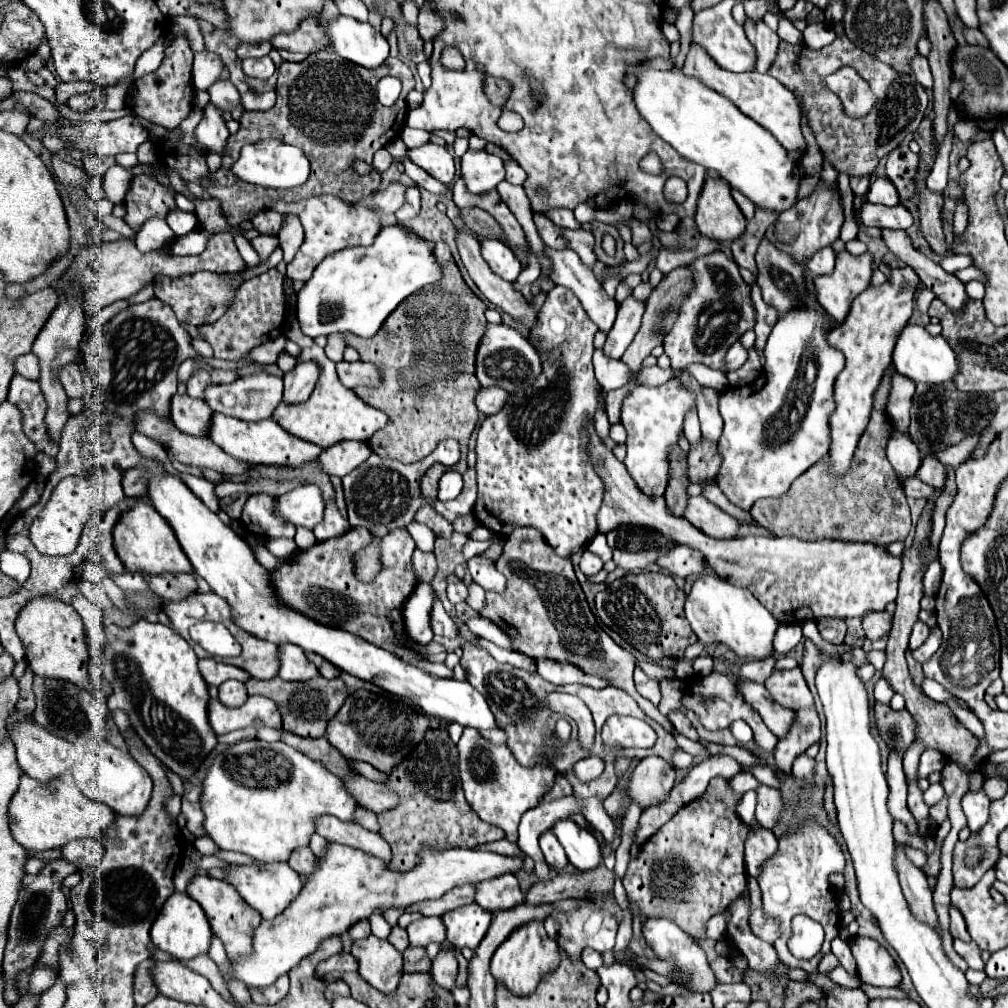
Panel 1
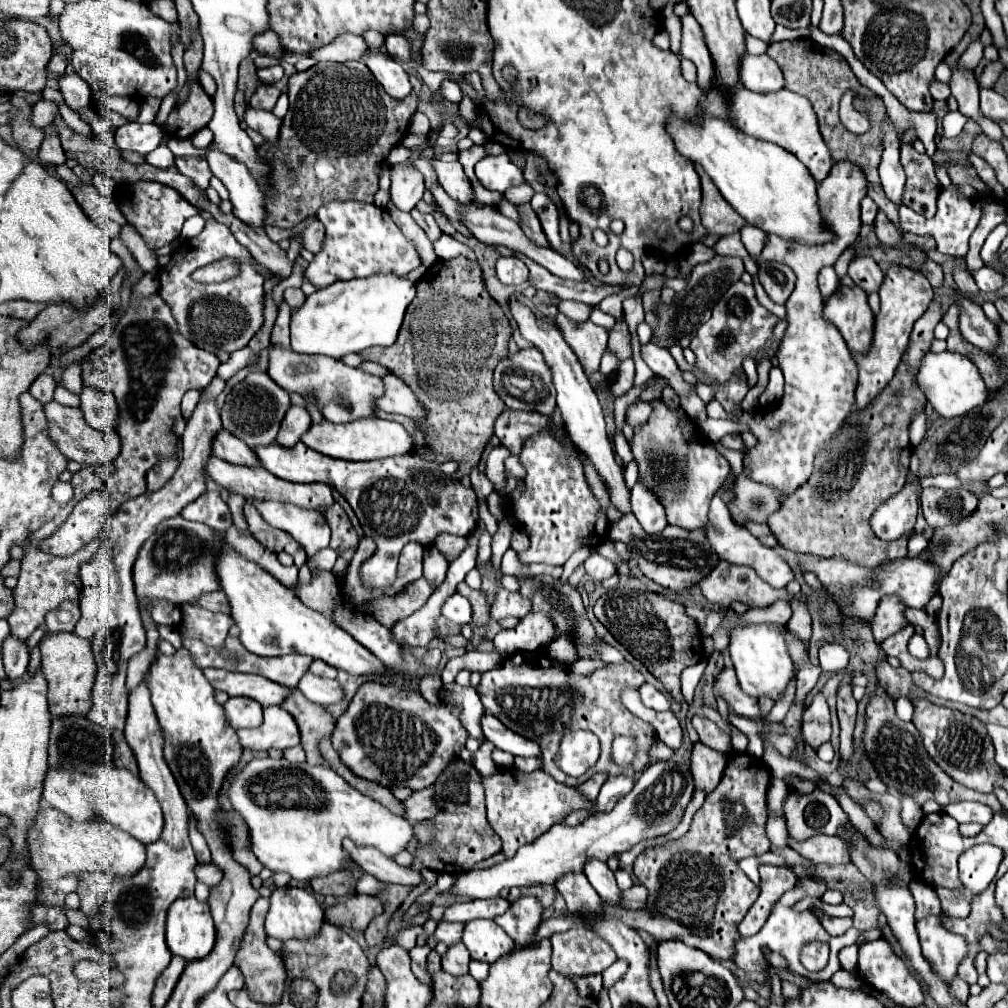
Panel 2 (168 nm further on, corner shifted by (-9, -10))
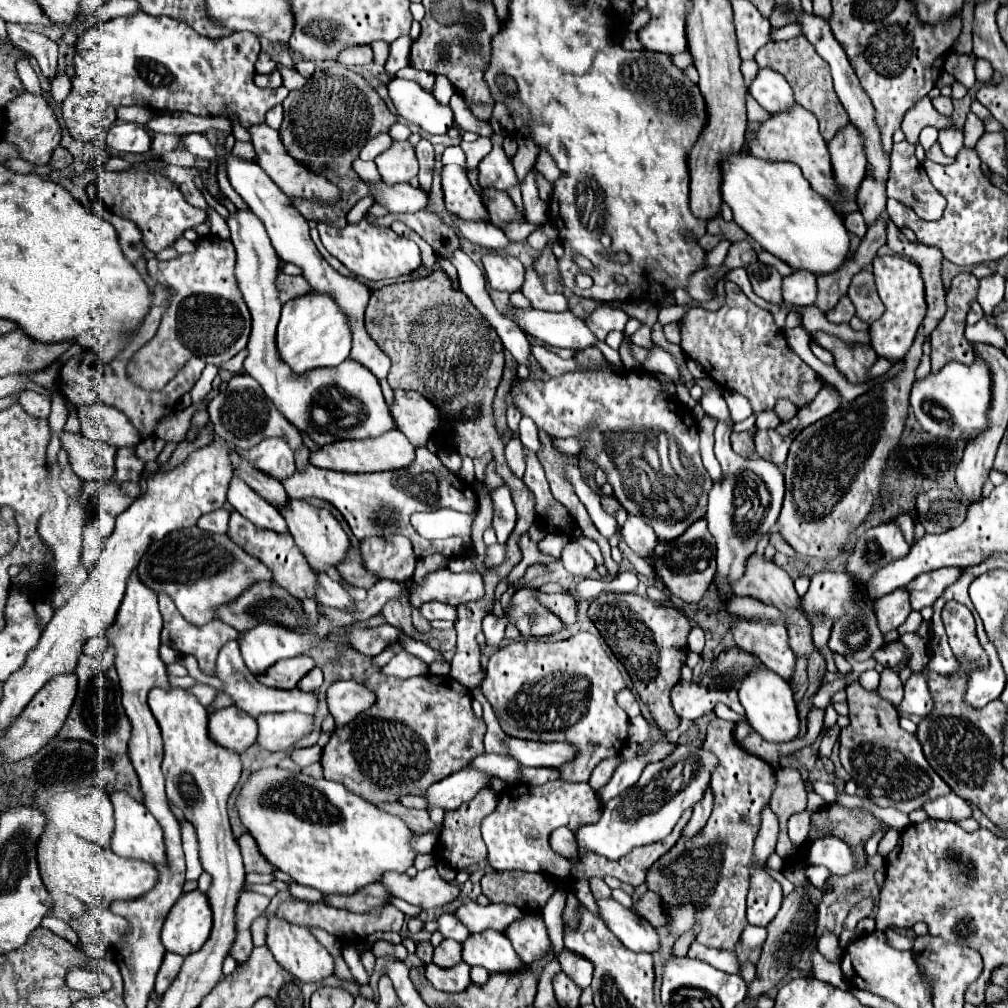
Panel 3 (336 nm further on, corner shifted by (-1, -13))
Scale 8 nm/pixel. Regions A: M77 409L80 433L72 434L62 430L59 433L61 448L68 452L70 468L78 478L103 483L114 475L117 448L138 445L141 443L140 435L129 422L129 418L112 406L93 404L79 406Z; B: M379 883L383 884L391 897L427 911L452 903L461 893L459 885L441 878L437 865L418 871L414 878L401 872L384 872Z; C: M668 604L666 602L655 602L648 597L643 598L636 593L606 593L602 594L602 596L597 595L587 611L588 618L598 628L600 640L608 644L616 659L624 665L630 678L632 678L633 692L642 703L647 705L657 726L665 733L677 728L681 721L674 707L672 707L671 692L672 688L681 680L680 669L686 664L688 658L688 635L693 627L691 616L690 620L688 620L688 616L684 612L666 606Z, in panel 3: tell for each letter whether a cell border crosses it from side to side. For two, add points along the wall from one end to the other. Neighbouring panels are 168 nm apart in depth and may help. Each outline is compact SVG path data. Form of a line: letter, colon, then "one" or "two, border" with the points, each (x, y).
A: two, border (80, 433), (92, 441), (110, 443), (116, 449)
B: one
C: one

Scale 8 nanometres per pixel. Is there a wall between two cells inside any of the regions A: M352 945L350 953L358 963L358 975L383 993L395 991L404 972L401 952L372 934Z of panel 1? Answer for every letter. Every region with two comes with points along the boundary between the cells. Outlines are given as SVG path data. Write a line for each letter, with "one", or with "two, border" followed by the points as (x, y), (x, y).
A: one

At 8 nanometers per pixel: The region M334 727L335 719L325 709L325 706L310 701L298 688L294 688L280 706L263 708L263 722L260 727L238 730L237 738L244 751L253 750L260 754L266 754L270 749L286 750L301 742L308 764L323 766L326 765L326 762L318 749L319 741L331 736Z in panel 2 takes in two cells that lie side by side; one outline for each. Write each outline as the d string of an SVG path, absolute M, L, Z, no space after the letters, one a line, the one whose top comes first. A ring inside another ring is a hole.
M298 688L291 689L289 697L279 707L284 708L295 719L308 764L326 765L318 746L319 741L333 733L335 719L332 718L332 714L325 706L307 699Z
M271 706L263 708L263 722L254 729L237 732L243 750L266 754L270 749L286 750L301 742L301 735L295 719L284 708Z

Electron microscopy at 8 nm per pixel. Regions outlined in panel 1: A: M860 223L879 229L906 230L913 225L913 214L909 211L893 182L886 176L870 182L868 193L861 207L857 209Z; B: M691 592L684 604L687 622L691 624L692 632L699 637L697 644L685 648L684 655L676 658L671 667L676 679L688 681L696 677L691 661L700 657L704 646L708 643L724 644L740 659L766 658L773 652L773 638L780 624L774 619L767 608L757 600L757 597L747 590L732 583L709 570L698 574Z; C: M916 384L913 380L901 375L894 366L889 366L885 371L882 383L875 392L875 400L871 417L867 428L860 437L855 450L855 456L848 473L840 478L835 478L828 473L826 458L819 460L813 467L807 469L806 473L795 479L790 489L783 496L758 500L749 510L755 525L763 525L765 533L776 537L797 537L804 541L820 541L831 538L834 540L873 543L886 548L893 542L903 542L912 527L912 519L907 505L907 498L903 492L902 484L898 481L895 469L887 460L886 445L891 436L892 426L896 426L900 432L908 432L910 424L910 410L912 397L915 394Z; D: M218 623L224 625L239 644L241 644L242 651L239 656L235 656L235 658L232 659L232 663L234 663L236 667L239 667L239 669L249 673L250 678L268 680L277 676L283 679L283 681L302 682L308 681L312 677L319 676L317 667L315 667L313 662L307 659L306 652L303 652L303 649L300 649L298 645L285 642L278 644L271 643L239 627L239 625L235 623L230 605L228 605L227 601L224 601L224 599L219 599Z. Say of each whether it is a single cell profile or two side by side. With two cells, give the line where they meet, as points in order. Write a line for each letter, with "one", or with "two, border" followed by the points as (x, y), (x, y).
A: two, border (865, 200), (885, 205), (894, 205), (901, 202)
B: one
C: two, border (894, 370), (889, 375), (889, 390), (885, 403), (887, 417), (893, 424)
D: two, border (277, 644), (278, 660), (277, 675)

